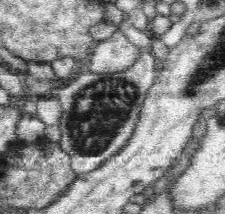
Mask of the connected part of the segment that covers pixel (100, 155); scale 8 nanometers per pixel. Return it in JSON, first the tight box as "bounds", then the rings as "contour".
{"bounds":[55,21,159,174],"contour":[[[124,21],[118,25],[118,30],[139,48],[139,59],[125,71],[101,74],[89,72],[87,75],[71,77],[67,85],[55,94],[62,105],[62,117],[58,122],[62,135],[58,144],[71,159],[70,168],[77,174],[96,170],[127,145],[139,121],[147,93],[158,74],[159,61],[151,54],[153,38],[150,32],[143,32]]]}

